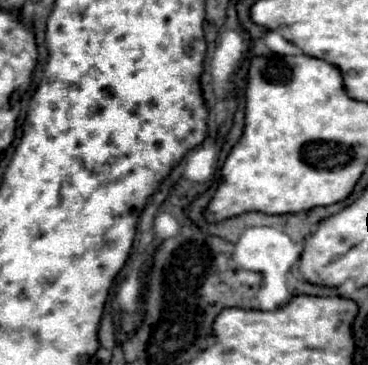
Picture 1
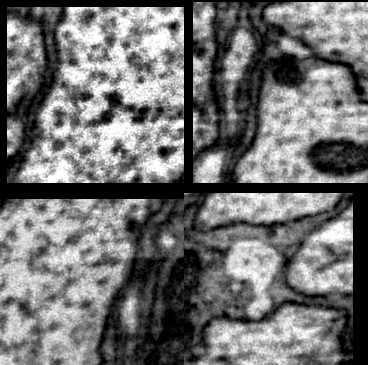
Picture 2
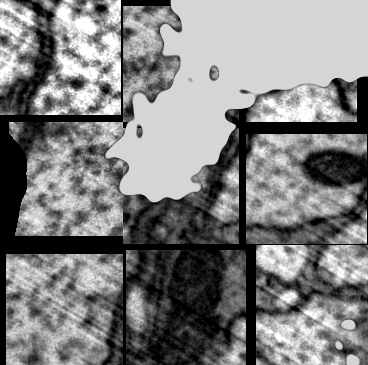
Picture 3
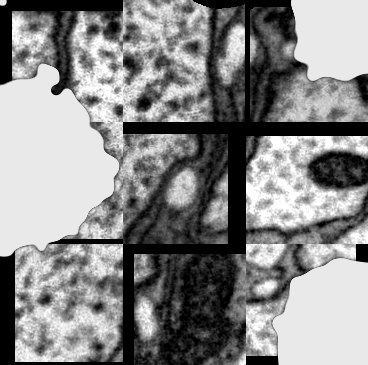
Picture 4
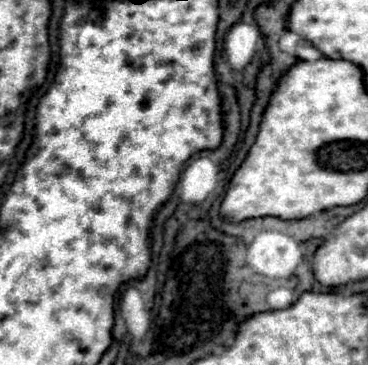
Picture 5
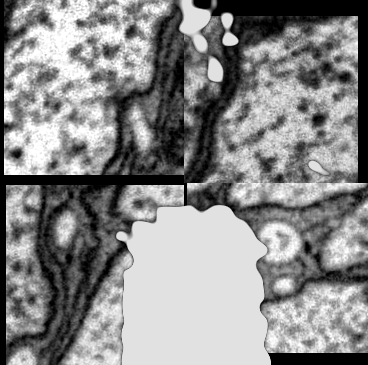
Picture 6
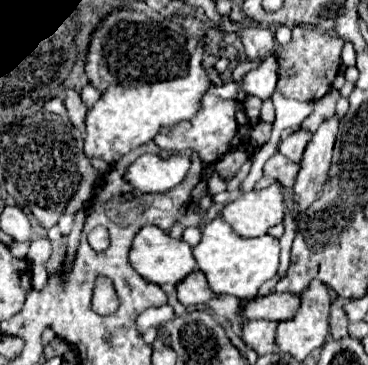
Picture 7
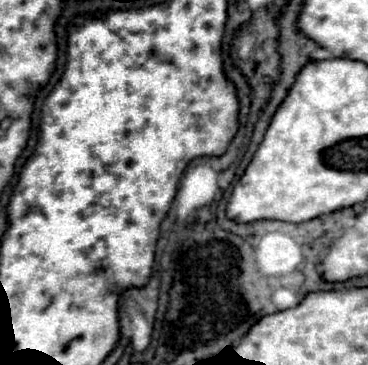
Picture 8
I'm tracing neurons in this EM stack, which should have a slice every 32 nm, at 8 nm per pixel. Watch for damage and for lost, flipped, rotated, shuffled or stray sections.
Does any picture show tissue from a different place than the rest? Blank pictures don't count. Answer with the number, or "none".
7

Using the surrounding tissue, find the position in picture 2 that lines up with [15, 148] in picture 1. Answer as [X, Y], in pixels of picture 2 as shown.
[21, 154]

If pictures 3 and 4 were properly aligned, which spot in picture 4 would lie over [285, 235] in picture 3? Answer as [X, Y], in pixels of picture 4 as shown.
[287, 237]

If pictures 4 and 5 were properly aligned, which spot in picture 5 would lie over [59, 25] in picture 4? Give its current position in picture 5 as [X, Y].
[47, 15]

